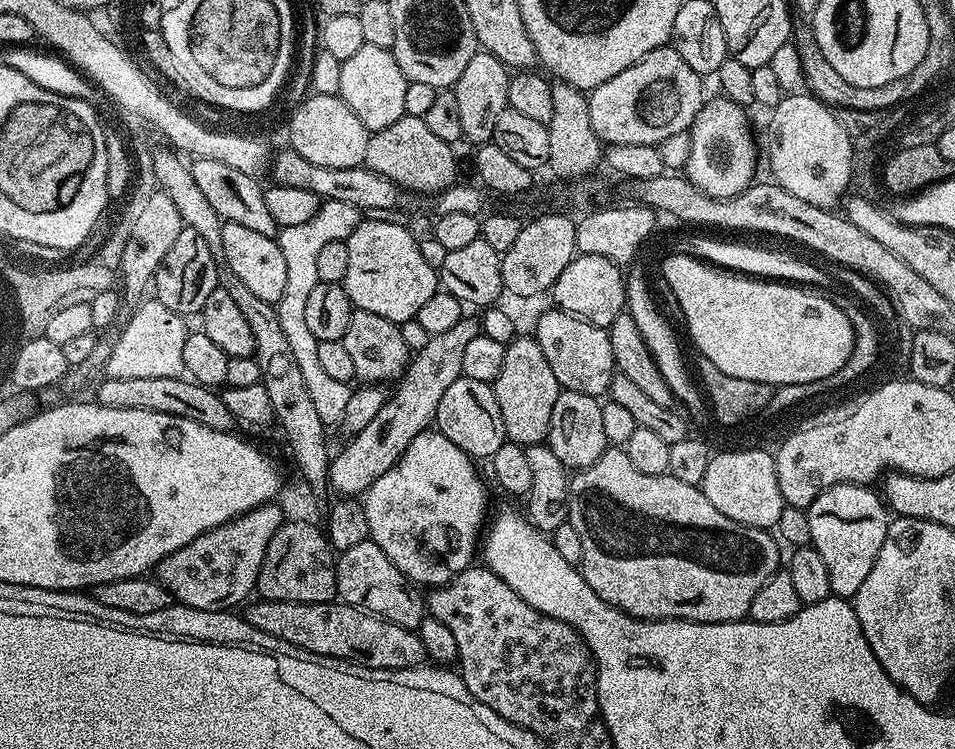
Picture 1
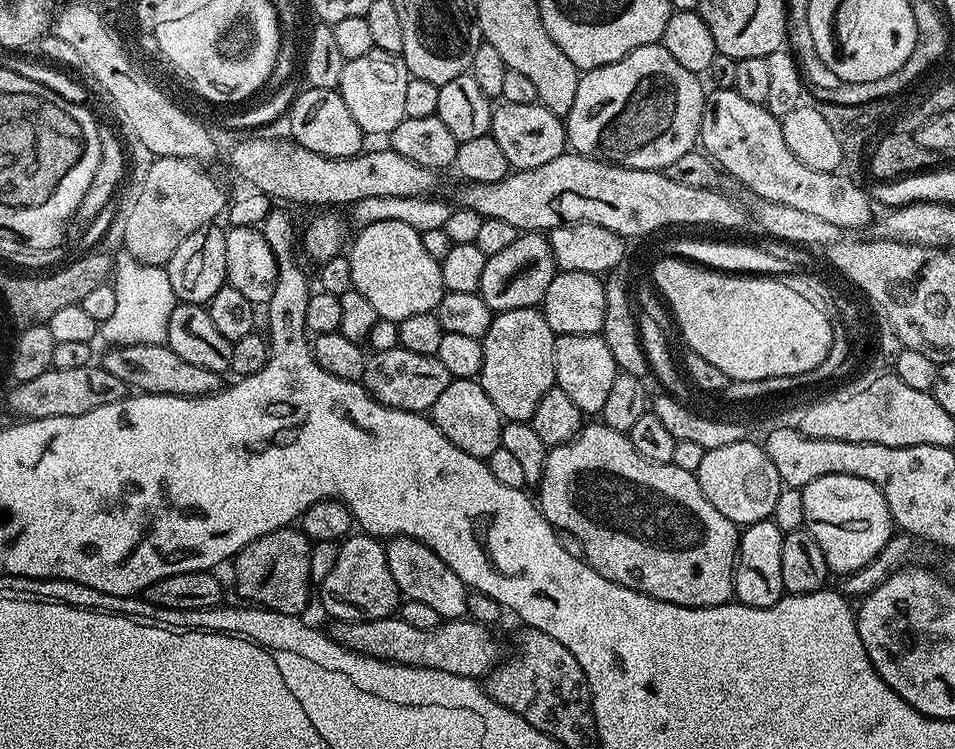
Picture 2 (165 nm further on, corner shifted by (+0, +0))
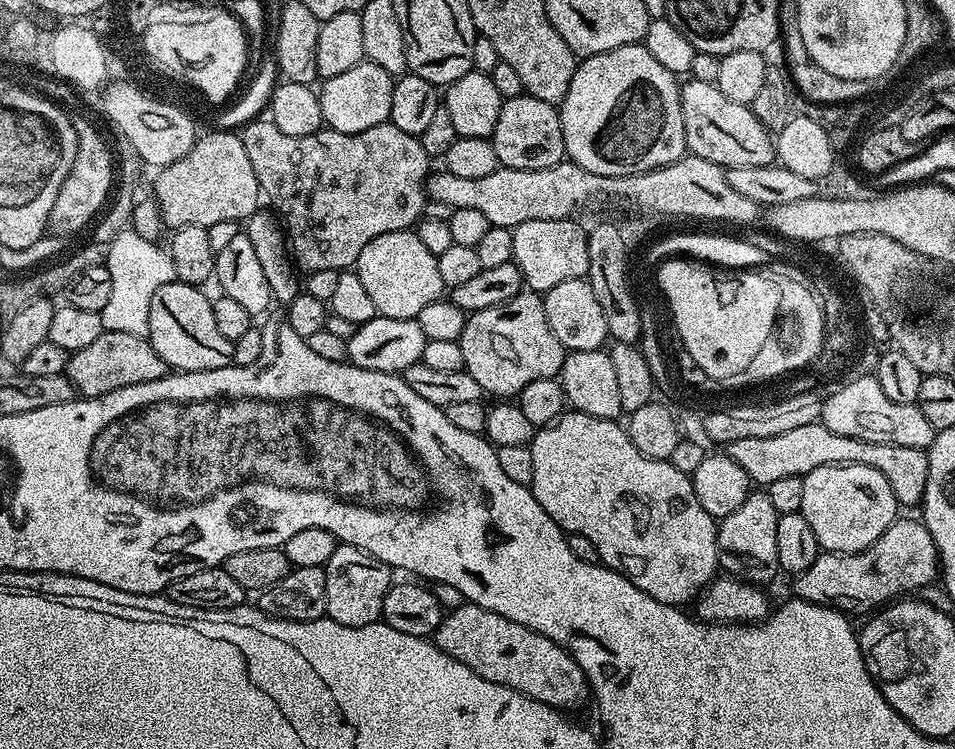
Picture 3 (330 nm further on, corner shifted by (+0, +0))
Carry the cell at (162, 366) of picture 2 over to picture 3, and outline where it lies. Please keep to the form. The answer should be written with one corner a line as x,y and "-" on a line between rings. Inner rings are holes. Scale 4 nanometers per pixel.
122,330
104,331
98,339
83,350
71,353
67,375
81,397
105,396
126,386
138,386
142,382
154,382
169,375
170,369
158,350
145,337
138,334
122,334

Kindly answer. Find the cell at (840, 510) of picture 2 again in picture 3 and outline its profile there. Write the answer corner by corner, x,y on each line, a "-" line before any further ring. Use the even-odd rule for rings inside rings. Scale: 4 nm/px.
831,464
804,477
800,513
810,522
825,552
860,552
897,519
898,505
886,474
865,464

